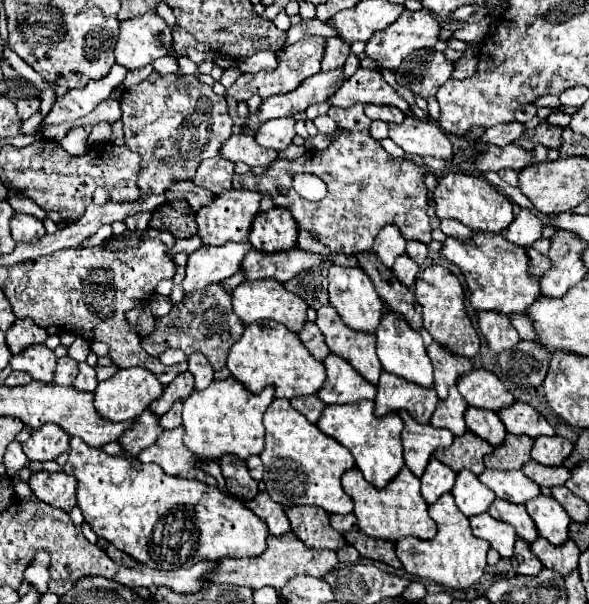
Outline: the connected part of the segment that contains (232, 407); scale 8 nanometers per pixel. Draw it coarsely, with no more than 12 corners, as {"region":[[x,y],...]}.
{"region":[[232,376],[184,400],[186,448],[246,460],[264,448],[274,386]]}

